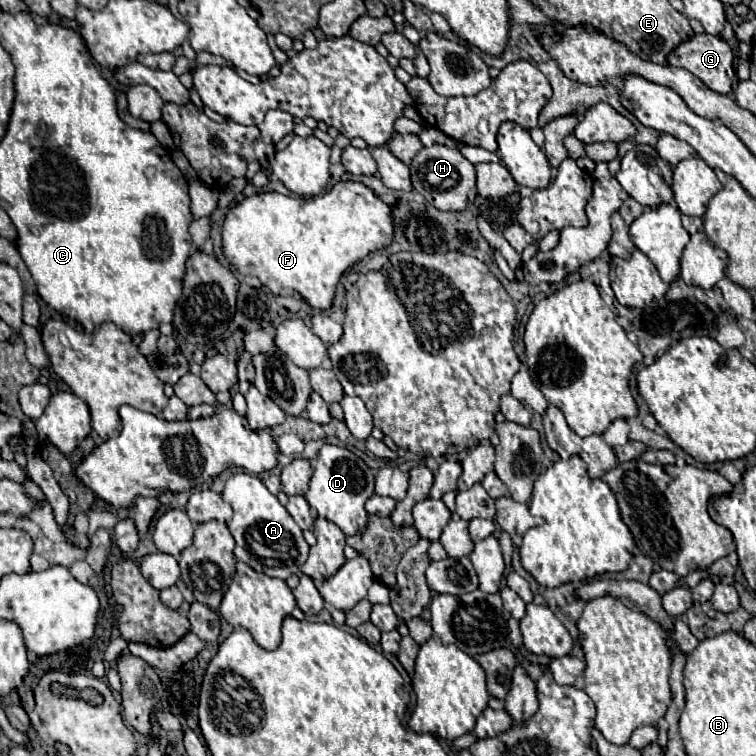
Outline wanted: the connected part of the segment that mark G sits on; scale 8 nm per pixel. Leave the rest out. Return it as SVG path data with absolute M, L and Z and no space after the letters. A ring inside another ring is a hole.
M707 32L703 34L693 34L689 40L681 42L669 56L667 62L671 66L681 66L685 70L689 70L691 74L695 74L705 86L709 86L711 90L719 92L719 94L731 94L733 90L733 82L737 80L735 76L735 68L733 68L733 50L729 48L729 44L719 38L719 36L711 36Z

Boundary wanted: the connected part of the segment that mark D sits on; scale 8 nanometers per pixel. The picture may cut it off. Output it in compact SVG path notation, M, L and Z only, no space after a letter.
M323 444L309 482L309 492L305 494L305 500L309 502L309 506L313 506L319 516L337 524L345 536L355 536L363 532L363 528L367 526L369 514L365 512L365 502L371 494L373 494L371 468L347 448Z

